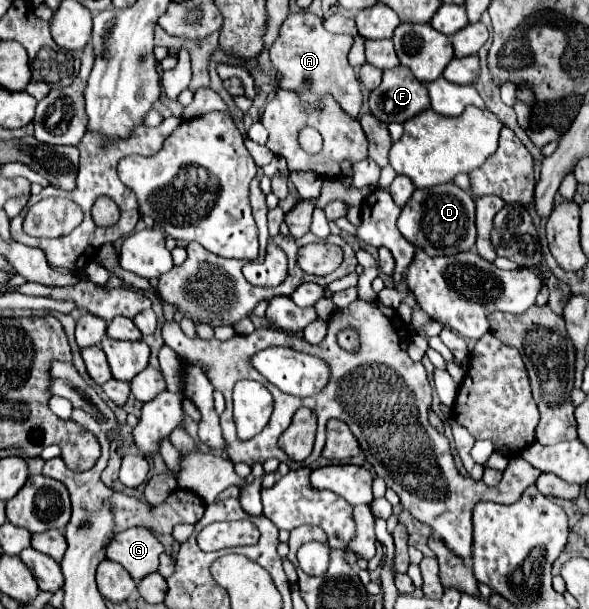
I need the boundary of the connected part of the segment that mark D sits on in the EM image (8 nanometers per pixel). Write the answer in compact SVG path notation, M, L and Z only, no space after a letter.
M453 183L435 189L417 189L409 203L403 207L397 227L411 245L423 249L429 257L455 255L475 245L475 201L467 191Z

